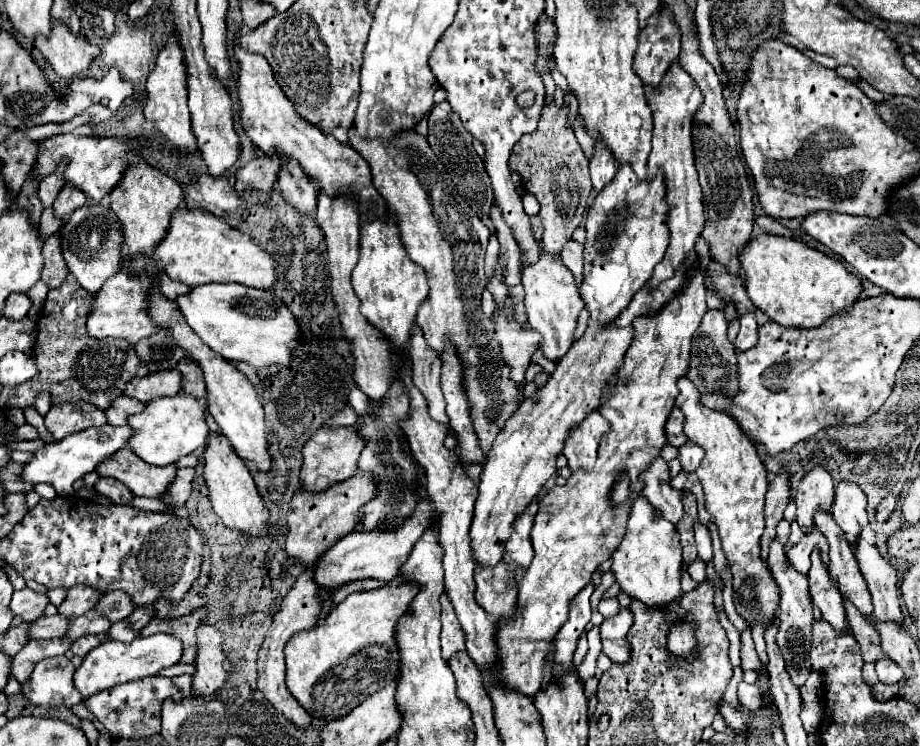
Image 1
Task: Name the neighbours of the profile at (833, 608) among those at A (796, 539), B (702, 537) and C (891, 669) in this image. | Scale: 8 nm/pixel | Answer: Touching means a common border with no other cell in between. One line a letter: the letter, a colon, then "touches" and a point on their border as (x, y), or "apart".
A: touches (820, 559)
B: apart
C: apart

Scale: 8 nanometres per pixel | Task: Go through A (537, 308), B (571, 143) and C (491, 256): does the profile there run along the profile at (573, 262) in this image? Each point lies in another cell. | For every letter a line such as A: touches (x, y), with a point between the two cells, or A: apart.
A: touches (569, 270)
B: touches (564, 246)
C: apart

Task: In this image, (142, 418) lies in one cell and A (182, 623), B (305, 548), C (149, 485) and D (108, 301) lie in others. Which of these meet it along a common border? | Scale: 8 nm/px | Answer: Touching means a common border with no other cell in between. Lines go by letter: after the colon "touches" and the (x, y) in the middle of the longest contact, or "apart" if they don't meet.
A: apart
B: apart
C: touches (146, 461)
D: apart

